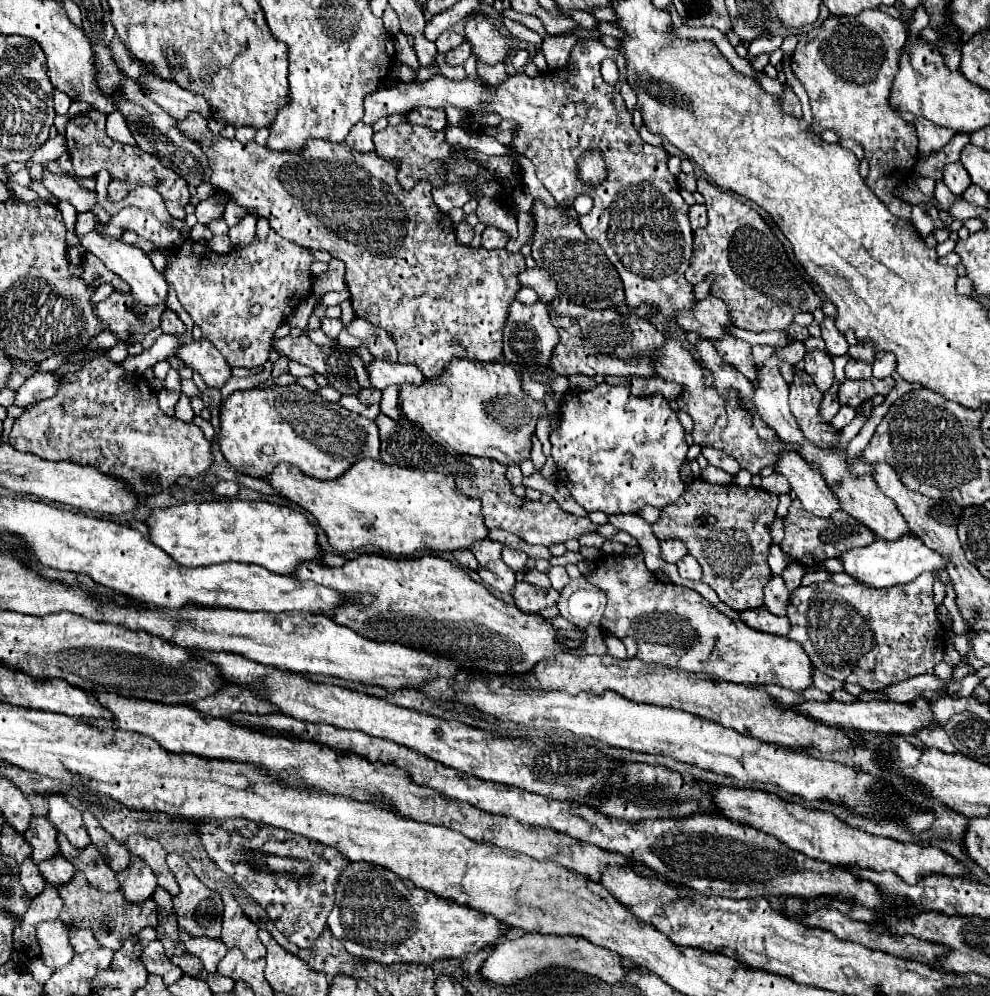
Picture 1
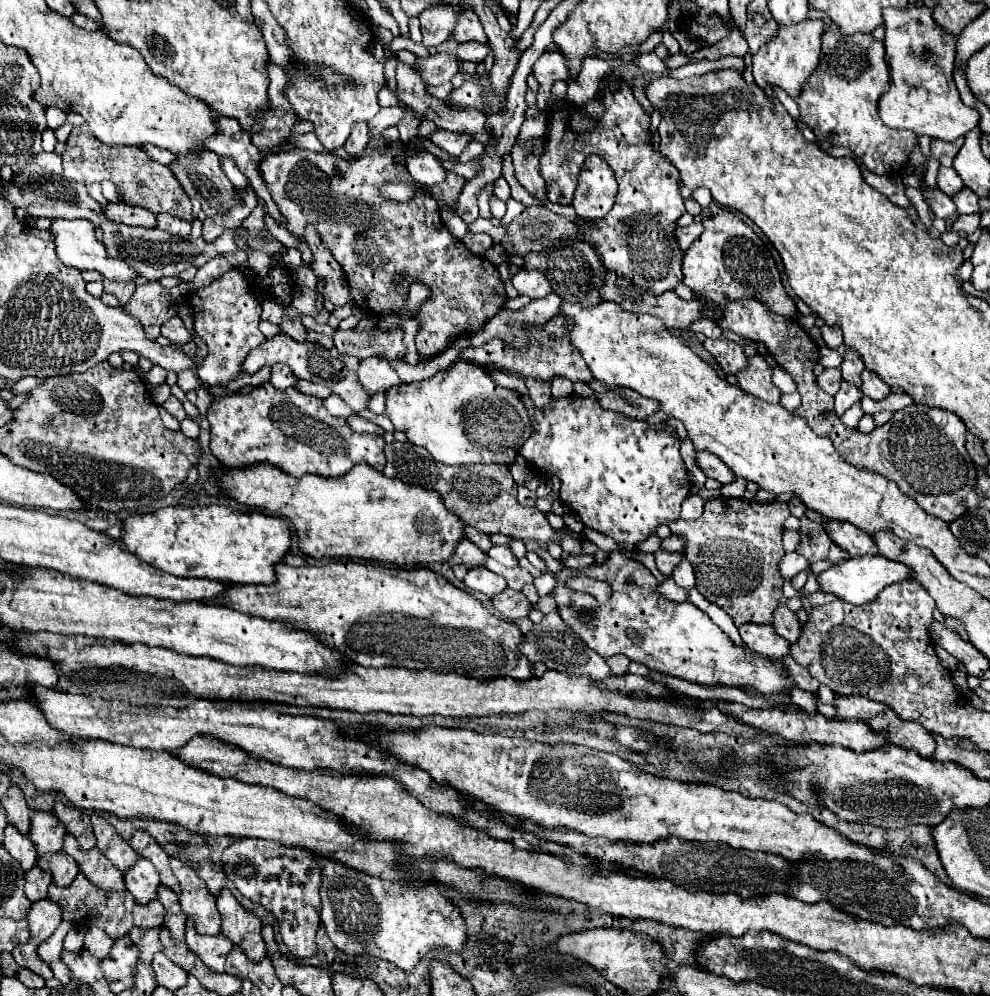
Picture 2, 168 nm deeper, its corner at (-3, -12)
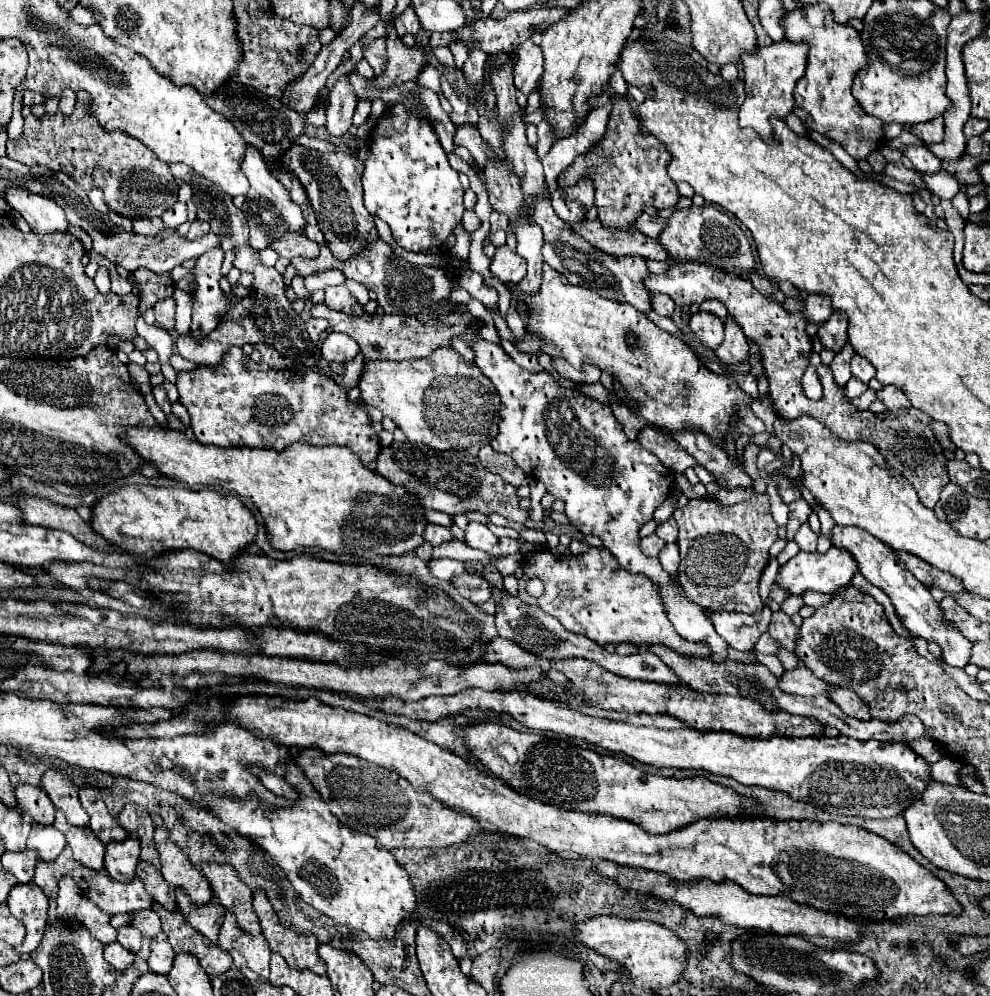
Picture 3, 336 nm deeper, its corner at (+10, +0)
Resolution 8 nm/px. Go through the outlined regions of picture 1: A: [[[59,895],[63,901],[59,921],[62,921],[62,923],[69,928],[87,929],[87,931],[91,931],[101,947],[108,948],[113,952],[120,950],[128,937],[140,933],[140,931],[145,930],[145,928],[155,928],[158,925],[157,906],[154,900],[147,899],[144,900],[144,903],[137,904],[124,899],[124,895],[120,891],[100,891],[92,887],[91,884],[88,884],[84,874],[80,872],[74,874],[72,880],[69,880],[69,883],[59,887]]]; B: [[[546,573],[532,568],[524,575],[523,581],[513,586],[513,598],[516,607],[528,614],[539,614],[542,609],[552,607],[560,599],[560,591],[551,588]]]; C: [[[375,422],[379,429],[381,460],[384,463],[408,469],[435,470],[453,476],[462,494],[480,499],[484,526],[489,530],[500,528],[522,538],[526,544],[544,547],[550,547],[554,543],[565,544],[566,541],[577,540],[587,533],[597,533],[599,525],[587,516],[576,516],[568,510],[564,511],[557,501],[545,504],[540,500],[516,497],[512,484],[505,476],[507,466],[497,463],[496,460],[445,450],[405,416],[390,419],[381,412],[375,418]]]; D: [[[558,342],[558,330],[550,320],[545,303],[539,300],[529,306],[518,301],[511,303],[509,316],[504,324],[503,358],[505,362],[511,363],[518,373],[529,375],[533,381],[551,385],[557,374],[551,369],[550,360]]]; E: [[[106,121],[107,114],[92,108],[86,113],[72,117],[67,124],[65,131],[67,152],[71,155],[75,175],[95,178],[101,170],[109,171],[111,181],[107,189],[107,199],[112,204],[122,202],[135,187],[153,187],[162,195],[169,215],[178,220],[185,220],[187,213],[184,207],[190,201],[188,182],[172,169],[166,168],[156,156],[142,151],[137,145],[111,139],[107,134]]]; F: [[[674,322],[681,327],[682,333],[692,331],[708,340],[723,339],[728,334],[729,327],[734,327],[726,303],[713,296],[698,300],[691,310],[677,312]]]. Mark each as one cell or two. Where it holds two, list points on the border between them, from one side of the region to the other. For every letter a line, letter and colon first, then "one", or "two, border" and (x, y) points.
A: one
B: two, border (523, 581), (537, 585), (550, 588)
C: one
D: one
E: one
F: one

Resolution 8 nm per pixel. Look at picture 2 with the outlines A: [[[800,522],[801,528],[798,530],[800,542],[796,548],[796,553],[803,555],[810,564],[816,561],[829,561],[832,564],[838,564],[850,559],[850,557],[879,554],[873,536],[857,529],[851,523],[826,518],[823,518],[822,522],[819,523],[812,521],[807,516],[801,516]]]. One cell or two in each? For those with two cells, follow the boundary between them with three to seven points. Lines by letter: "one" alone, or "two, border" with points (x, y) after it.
A: two, border (822, 522), (828, 536), (849, 557)

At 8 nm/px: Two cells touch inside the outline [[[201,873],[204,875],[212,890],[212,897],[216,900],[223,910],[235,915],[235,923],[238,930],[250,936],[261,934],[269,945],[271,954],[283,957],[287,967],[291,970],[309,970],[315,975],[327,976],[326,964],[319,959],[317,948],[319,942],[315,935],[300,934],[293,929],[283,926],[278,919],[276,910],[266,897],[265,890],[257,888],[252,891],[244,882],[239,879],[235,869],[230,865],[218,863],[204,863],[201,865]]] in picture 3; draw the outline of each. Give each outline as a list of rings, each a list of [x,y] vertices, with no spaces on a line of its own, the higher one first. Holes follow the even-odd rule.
[[[204,863],[201,873],[210,883],[212,897],[219,906],[235,915],[238,930],[250,936],[261,934],[253,908],[253,891],[239,879],[235,869],[226,864]]]
[[[254,890],[253,908],[258,916],[261,935],[266,939],[271,954],[282,956],[291,970],[309,970],[315,975],[327,976],[326,964],[317,953],[319,942],[316,936],[300,934],[283,926],[266,896],[265,890]]]

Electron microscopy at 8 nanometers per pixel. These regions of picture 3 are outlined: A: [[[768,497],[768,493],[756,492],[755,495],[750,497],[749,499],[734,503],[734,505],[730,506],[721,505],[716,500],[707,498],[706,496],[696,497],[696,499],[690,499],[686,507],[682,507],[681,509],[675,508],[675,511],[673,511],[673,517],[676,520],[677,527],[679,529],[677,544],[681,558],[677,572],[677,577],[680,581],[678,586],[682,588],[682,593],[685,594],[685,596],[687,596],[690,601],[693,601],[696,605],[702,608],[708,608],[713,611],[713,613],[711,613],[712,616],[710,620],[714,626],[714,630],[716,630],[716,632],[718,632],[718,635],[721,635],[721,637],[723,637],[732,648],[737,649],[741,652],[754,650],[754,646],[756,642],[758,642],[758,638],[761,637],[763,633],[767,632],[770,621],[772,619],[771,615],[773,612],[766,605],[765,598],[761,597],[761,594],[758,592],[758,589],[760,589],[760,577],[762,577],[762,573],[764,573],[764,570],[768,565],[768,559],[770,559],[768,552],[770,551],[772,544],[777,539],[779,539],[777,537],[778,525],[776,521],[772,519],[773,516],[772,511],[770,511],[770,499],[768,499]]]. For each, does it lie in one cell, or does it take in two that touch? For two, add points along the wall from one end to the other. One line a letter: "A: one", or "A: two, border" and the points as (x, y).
A: two, border (765, 604), (761, 611), (753, 614), (736, 611), (713, 612)

